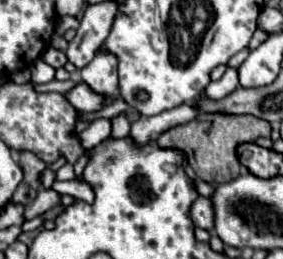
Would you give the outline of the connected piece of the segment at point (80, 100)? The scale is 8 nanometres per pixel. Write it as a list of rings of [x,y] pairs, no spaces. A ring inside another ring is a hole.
[[[77,81],[75,87],[65,93],[65,99],[77,111],[95,113],[95,111],[101,111],[105,107],[105,97],[97,97],[97,93],[93,93],[93,89],[89,89],[89,85],[85,85],[85,81]]]

